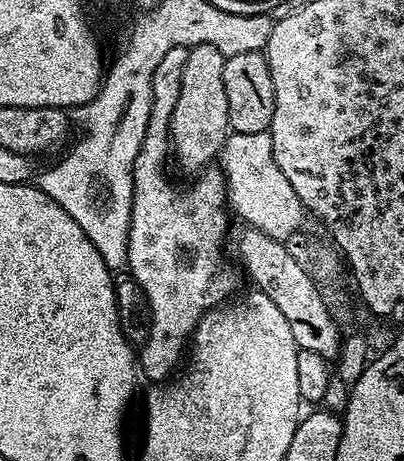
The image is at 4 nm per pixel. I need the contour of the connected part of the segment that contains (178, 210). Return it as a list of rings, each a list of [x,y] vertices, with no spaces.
[[[187,48],[167,50],[159,66],[155,66],[155,78],[151,78],[153,95],[151,118],[147,122],[147,134],[143,138],[139,158],[135,160],[133,167],[133,201],[127,272],[133,275],[134,282],[141,287],[141,292],[149,303],[149,337],[146,338],[145,345],[139,348],[139,372],[144,379],[146,376],[147,379],[153,380],[149,382],[165,382],[174,375],[173,367],[180,360],[182,363],[183,353],[190,343],[193,331],[197,329],[198,322],[212,308],[216,308],[218,304],[238,291],[236,290],[238,269],[225,264],[224,258],[221,257],[225,252],[225,235],[229,232],[230,216],[222,181],[197,180],[193,188],[185,188],[180,192],[165,173],[165,159],[170,159],[171,156],[169,119],[179,98],[179,86],[183,82],[183,62],[187,62],[188,53]]]

